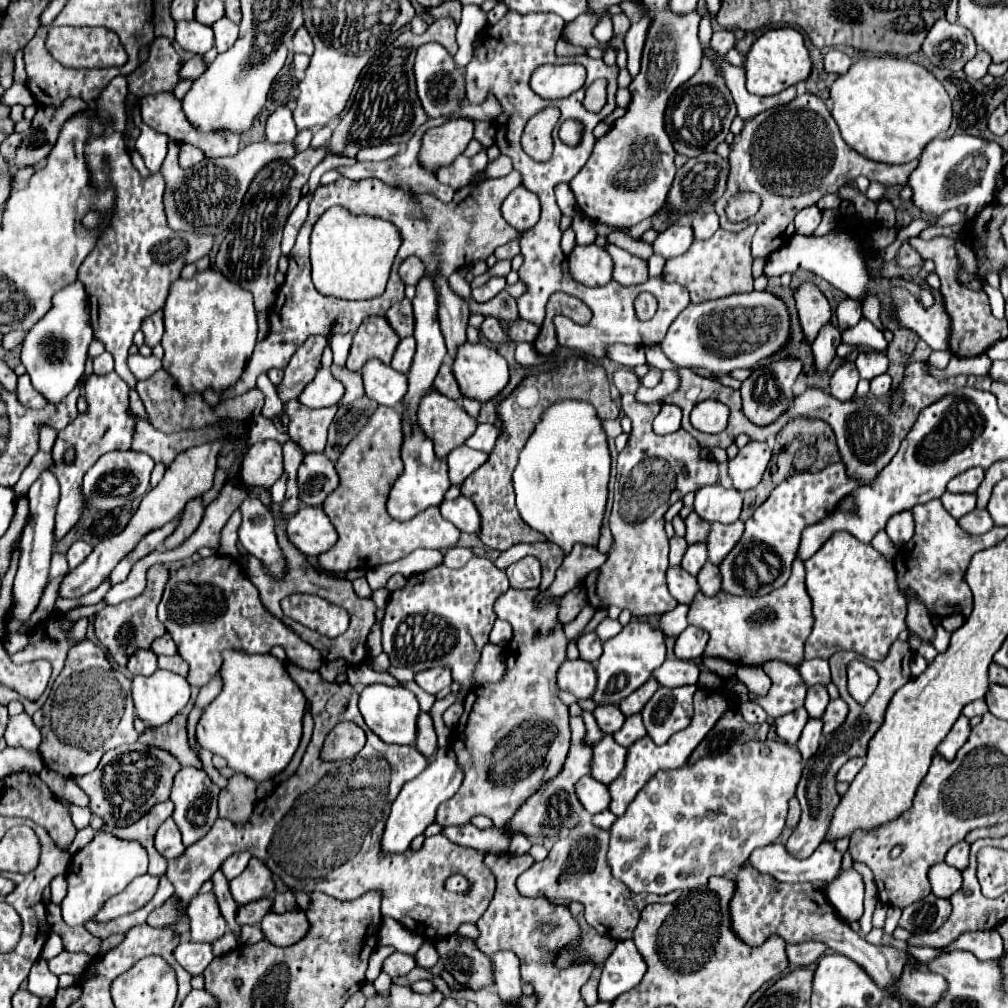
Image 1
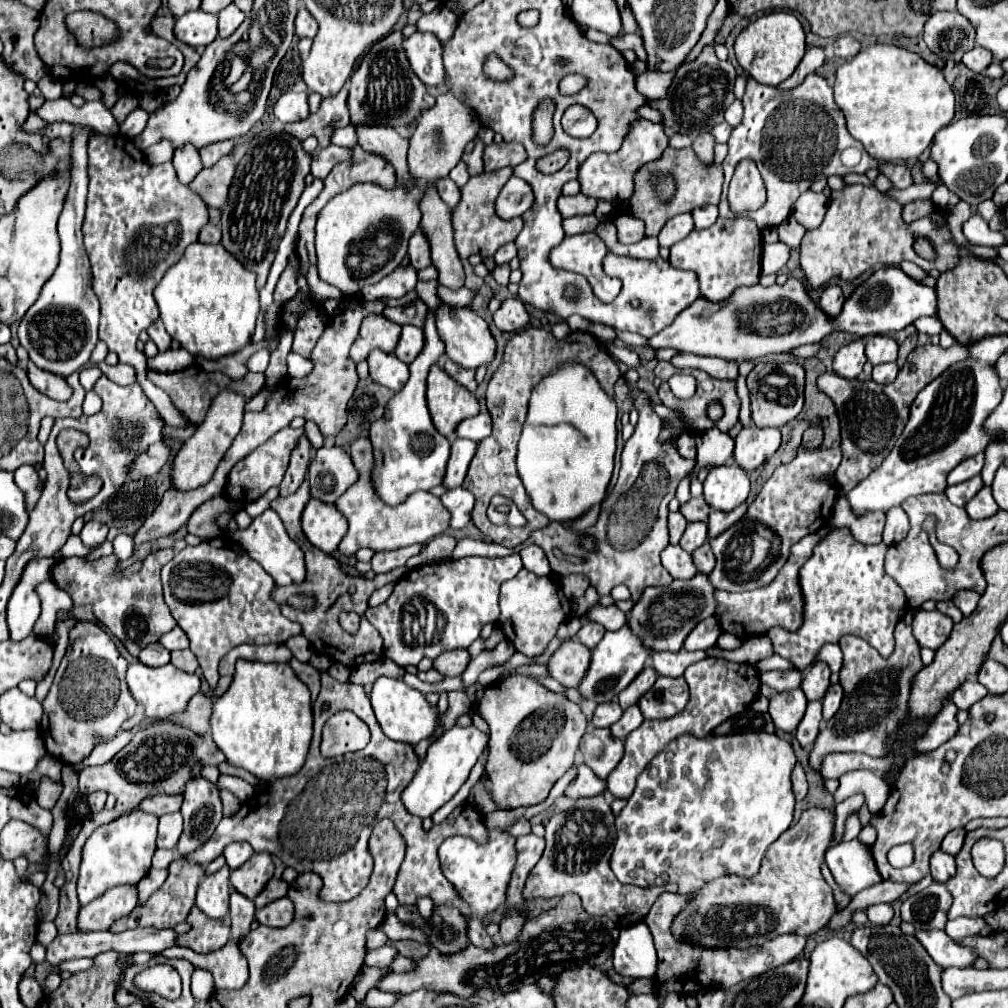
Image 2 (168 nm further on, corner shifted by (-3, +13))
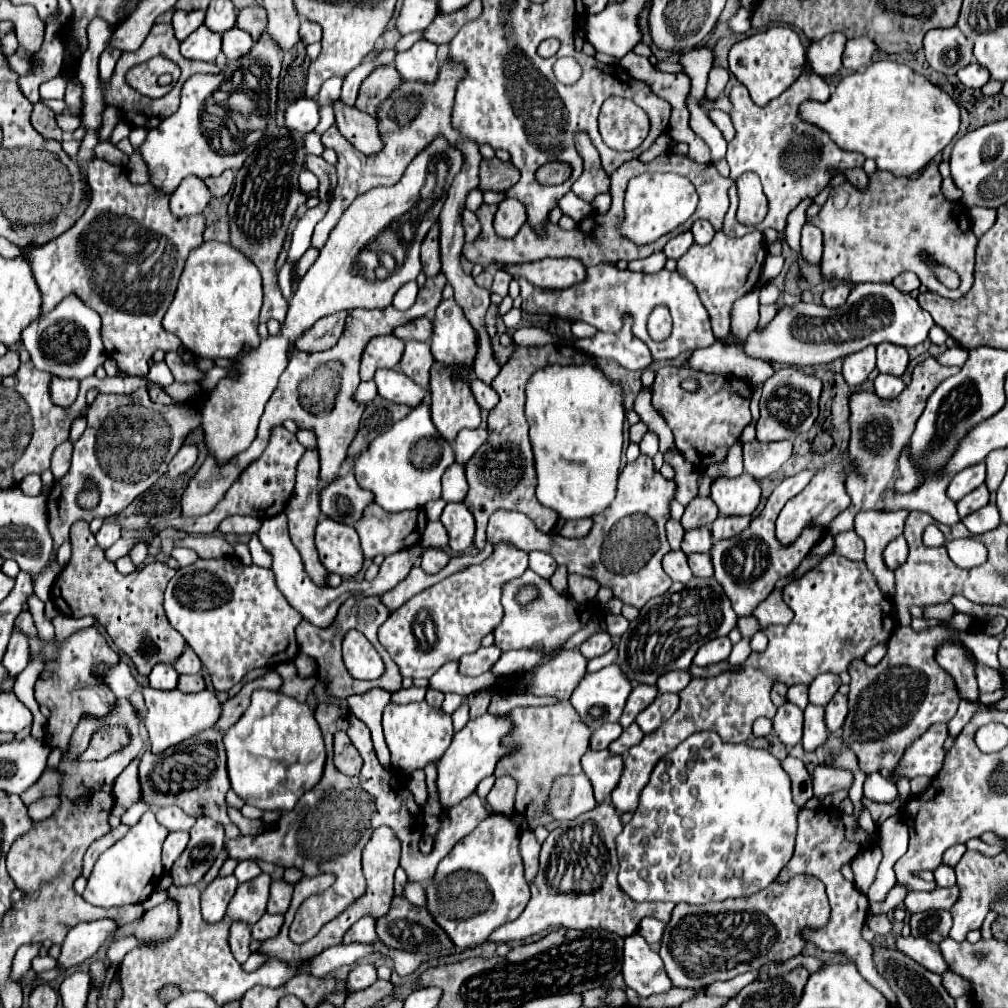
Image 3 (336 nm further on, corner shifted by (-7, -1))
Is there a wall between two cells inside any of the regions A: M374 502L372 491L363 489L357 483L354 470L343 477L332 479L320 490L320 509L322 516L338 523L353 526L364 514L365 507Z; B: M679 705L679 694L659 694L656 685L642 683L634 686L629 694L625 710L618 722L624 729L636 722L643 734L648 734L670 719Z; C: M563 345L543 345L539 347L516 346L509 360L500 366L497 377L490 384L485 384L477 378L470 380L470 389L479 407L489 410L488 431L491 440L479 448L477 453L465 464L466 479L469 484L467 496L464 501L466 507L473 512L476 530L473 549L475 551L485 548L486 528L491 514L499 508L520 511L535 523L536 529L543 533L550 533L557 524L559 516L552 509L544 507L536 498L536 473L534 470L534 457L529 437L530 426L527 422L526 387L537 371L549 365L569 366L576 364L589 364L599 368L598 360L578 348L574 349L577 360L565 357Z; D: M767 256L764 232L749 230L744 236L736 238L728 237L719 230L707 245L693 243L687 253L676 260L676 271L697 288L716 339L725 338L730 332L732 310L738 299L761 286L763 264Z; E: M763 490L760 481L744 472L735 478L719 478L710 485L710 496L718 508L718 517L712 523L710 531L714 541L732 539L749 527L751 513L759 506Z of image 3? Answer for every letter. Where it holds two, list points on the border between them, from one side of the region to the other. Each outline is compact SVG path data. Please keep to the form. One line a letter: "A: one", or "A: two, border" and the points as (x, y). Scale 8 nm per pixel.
A: one
B: two, border (658, 693), (635, 718), (636, 721)
C: two, border (490, 384), (498, 400), (489, 410)
D: one
E: two, border (718, 516), (721, 514), (748, 514), (750, 516)

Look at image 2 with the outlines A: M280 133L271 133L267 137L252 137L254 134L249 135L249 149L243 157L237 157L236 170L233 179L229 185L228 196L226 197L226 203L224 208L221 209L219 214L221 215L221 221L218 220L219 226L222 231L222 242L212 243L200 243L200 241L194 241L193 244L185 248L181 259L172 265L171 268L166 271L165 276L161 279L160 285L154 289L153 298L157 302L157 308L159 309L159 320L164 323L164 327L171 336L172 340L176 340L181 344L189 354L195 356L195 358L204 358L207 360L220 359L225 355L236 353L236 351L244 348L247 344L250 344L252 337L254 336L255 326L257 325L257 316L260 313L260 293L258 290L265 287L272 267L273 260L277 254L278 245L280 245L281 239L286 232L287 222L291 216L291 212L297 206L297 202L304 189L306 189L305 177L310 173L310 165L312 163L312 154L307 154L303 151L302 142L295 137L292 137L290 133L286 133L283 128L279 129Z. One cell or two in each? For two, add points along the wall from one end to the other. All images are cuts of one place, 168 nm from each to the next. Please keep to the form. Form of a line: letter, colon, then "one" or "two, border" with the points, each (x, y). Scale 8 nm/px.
A: two, border (222, 242), (254, 274), (257, 290)

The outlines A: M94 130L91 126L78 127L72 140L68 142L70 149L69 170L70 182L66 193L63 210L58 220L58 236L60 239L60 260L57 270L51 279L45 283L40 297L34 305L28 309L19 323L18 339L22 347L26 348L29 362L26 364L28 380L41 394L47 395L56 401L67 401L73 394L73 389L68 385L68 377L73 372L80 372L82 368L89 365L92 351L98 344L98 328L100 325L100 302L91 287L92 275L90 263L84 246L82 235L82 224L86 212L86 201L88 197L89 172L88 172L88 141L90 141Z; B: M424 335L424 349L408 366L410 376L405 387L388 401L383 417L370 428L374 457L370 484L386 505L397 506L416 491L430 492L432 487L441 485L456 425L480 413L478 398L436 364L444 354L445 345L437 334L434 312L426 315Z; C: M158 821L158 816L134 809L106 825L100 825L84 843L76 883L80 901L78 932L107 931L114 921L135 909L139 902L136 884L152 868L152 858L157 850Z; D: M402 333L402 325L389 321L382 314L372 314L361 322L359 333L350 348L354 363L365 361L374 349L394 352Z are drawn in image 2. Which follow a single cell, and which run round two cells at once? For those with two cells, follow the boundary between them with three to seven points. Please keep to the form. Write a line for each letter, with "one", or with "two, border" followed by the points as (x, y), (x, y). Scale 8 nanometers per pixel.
A: two, border (30, 360), (41, 368), (67, 378)
B: two, border (435, 364), (428, 369), (425, 381), (425, 400), (432, 424), (439, 432), (450, 439)
C: two, border (135, 885), (118, 884), (108, 888), (99, 896), (80, 906)
D: one

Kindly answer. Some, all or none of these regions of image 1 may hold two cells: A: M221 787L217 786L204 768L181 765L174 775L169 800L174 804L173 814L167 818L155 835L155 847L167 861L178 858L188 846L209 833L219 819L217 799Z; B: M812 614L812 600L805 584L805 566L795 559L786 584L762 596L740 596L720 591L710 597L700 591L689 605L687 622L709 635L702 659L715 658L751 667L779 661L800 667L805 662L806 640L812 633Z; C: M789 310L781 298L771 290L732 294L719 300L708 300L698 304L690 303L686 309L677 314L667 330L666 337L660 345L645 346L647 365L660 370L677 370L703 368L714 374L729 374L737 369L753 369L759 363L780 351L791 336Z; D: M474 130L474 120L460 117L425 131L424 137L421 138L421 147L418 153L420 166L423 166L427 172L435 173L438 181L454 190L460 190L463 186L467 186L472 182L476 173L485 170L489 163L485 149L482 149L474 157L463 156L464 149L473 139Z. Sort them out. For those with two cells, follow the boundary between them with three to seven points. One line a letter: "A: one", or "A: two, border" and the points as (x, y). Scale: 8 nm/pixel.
A: two, border (171, 816), (177, 825), (181, 841), (187, 846)
B: one
C: two, border (660, 345), (663, 353), (677, 368)
D: two, border (462, 155), (459, 154), (447, 164), (439, 166), (435, 172)

